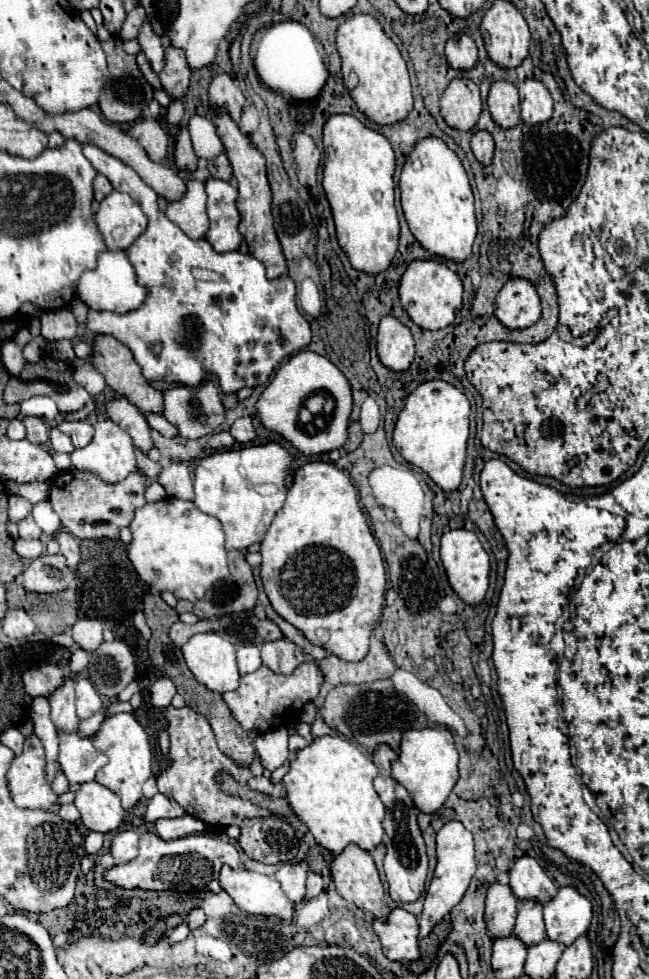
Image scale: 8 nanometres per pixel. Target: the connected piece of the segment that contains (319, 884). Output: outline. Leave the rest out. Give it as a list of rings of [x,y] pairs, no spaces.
[[[308,872],[306,879],[305,899],[312,899],[318,896],[322,890],[324,890],[322,876],[318,876],[318,874],[314,874],[314,872]]]

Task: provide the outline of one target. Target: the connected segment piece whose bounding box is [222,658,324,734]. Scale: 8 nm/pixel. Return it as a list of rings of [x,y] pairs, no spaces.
[[[310,658],[302,662],[292,674],[276,674],[268,666],[260,666],[256,672],[240,678],[238,690],[226,692],[222,694],[222,698],[246,732],[260,734],[296,722],[300,710],[318,696],[322,684],[324,674],[320,670],[320,664],[314,658]]]

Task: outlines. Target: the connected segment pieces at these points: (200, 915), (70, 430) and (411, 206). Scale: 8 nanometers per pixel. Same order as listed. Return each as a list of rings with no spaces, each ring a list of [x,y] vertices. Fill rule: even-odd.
[[[194,908],[194,910],[190,910],[190,914],[186,916],[186,920],[188,920],[188,924],[190,924],[190,930],[194,930],[194,928],[198,928],[198,926],[204,924],[206,914],[204,914],[202,908]]]
[[[62,420],[58,424],[58,430],[64,432],[66,436],[70,436],[76,448],[86,446],[92,440],[92,436],[94,436],[94,428],[90,424],[86,424],[86,422],[80,422],[80,420],[72,420],[72,422]]]
[[[426,136],[418,140],[400,174],[400,200],[414,238],[426,250],[456,262],[462,262],[472,254],[477,235],[474,194],[462,160],[442,138]]]

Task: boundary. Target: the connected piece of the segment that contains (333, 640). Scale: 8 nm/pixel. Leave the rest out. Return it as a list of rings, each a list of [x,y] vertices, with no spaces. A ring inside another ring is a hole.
[[[310,462],[306,466],[302,466],[296,474],[294,474],[294,484],[292,488],[288,490],[288,496],[286,496],[286,502],[284,506],[280,508],[280,512],[274,516],[264,540],[262,540],[262,548],[260,548],[260,554],[262,554],[262,564],[260,564],[260,578],[262,578],[262,584],[264,584],[264,590],[266,590],[266,596],[272,604],[272,608],[286,620],[290,622],[292,626],[296,626],[312,644],[316,646],[322,646],[326,652],[330,654],[336,654],[340,656],[342,660],[348,660],[348,662],[356,662],[356,660],[362,660],[366,654],[368,654],[368,640],[370,640],[370,634],[372,630],[376,628],[378,624],[378,618],[382,614],[382,606],[384,606],[384,592],[386,592],[386,568],[384,568],[384,560],[382,560],[382,554],[380,554],[380,548],[374,540],[374,534],[370,530],[370,524],[368,524],[368,518],[364,514],[364,510],[360,508],[360,502],[358,502],[358,492],[356,488],[352,486],[350,482],[350,476],[332,466],[332,464],[326,464],[326,462]]]

